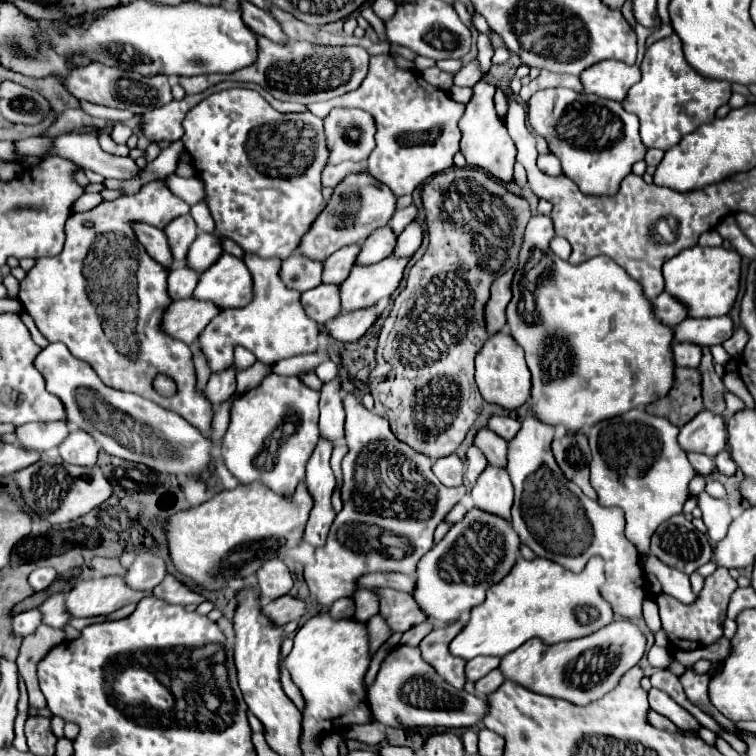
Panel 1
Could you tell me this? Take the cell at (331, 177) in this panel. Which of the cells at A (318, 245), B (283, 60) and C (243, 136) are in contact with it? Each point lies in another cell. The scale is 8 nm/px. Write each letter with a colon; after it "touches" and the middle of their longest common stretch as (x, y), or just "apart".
A: touches (349, 173)
B: apart
C: touches (320, 176)

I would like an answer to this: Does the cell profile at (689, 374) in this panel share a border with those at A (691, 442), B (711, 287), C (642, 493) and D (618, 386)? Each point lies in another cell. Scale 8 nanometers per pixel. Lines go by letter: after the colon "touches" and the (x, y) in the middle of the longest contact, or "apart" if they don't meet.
A: touches (691, 419)
B: apart
C: touches (661, 416)
D: touches (667, 392)

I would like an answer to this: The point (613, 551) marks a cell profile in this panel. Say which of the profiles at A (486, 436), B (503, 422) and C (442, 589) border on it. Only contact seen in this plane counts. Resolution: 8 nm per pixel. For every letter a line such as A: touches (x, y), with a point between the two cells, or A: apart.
A: touches (506, 455)
B: touches (515, 435)
C: touches (515, 532)

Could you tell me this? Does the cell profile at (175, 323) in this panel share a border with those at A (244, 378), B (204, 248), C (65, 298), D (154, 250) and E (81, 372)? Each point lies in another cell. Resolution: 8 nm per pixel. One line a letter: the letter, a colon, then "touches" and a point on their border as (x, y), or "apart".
A: apart
B: apart
C: touches (168, 333)
D: apart
E: apart

